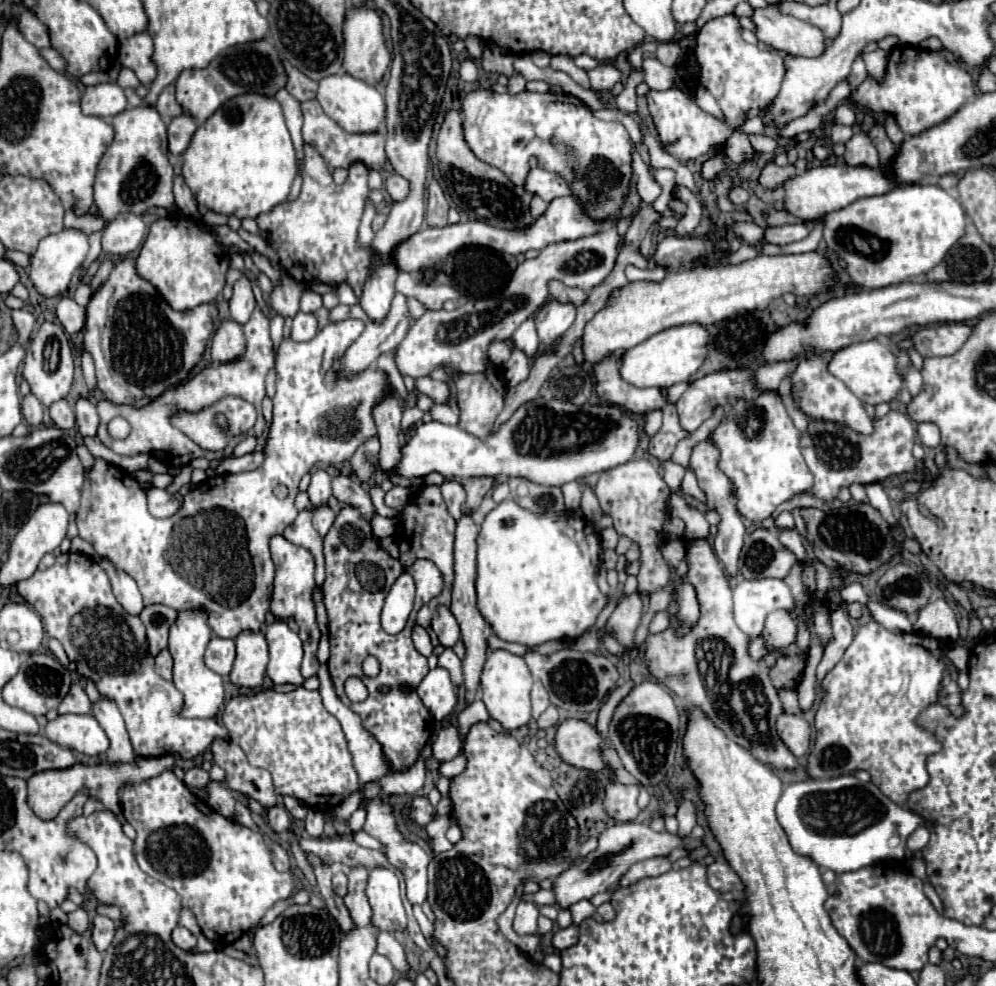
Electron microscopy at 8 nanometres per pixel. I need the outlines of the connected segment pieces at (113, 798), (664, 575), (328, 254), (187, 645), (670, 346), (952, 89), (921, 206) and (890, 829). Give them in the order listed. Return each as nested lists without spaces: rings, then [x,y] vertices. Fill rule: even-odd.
[[[157,756],[157,758],[137,758],[133,764],[115,764],[111,768],[107,766],[89,766],[89,764],[73,764],[69,768],[63,770],[43,770],[33,774],[27,784],[29,784],[29,806],[33,808],[33,812],[41,818],[41,820],[51,820],[59,814],[59,810],[73,798],[75,792],[83,790],[89,796],[99,798],[109,810],[113,812],[121,812],[119,808],[119,796],[117,790],[125,784],[125,782],[141,782],[147,778],[153,778],[157,774],[161,774],[163,770],[173,766],[173,756]]]
[[[631,460],[627,464],[621,464],[617,468],[605,470],[599,476],[599,482],[595,484],[595,496],[603,508],[603,512],[607,516],[611,516],[613,520],[613,528],[617,530],[619,536],[627,536],[631,542],[639,544],[641,556],[641,568],[637,574],[637,592],[639,594],[653,594],[659,592],[667,586],[673,588],[673,592],[677,594],[677,614],[675,614],[675,626],[677,632],[681,636],[685,636],[687,632],[693,630],[693,626],[697,624],[699,616],[701,616],[701,606],[697,600],[697,592],[695,586],[691,582],[685,580],[685,576],[675,578],[675,566],[669,564],[663,558],[663,526],[665,520],[669,518],[669,486],[665,484],[661,472],[657,470],[657,466],[651,460]]]
[[[305,146],[303,188],[295,202],[283,202],[271,212],[257,216],[259,230],[269,234],[269,244],[279,254],[281,268],[297,282],[319,280],[325,284],[349,282],[357,296],[361,296],[363,282],[369,274],[369,262],[373,258],[371,248],[357,248],[357,230],[365,208],[369,170],[357,162],[349,168],[345,184],[335,184],[323,158]]]
[[[185,608],[179,610],[177,620],[169,628],[169,652],[173,654],[173,684],[185,696],[183,712],[185,718],[215,718],[223,704],[223,678],[205,666],[205,648],[211,640],[211,628],[207,624],[207,608]]]
[[[685,324],[661,330],[645,342],[629,348],[621,358],[621,378],[637,388],[669,388],[679,382],[687,382],[705,360],[705,346],[709,332],[701,324]]]
[[[899,44],[889,54],[885,80],[877,84],[873,78],[867,78],[861,86],[851,92],[849,100],[859,102],[861,106],[871,108],[875,112],[895,114],[897,124],[901,126],[905,136],[915,136],[933,126],[943,124],[947,118],[959,112],[959,108],[973,96],[973,76],[965,68],[941,62],[941,58],[937,58],[937,52]]]
[[[909,184],[881,196],[859,198],[853,206],[825,216],[823,238],[845,262],[855,286],[875,290],[917,280],[933,270],[967,228],[963,204],[941,186]]]
[[[855,776],[789,784],[777,804],[777,818],[793,850],[837,874],[877,862],[903,862],[907,838],[923,826],[919,814],[891,802],[873,782],[861,782]]]

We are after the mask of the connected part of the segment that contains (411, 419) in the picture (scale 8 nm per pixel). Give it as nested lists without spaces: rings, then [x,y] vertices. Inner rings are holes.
[[[405,406],[403,408],[403,424],[401,424],[403,432],[407,432],[411,426],[419,424],[421,420],[423,420],[423,410],[419,410],[417,406]]]

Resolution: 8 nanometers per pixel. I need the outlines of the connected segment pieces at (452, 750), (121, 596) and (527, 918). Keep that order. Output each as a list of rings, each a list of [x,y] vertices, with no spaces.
[[[449,724],[443,728],[443,732],[439,732],[437,742],[433,744],[433,756],[439,762],[445,762],[445,760],[453,760],[459,750],[461,750],[459,730],[457,730],[457,726]]]
[[[101,560],[99,562],[107,574],[109,574],[109,580],[111,580],[111,586],[113,586],[113,594],[117,598],[117,602],[129,612],[129,614],[141,614],[143,610],[143,598],[141,598],[141,592],[137,588],[137,582],[133,578],[129,578],[129,574],[121,572],[121,570],[113,570],[113,566],[109,566],[109,560]]]
[[[519,902],[515,920],[513,920],[513,930],[517,934],[535,934],[537,932],[537,916],[539,910],[531,902]]]

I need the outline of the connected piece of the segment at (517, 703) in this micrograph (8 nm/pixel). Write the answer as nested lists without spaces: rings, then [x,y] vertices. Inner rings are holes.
[[[491,650],[487,654],[483,674],[481,674],[481,690],[483,690],[483,702],[487,706],[487,712],[491,718],[501,722],[501,726],[507,732],[513,732],[521,726],[527,726],[531,720],[531,702],[529,702],[529,692],[531,692],[531,672],[525,666],[525,660],[521,656],[515,656],[507,650]]]

